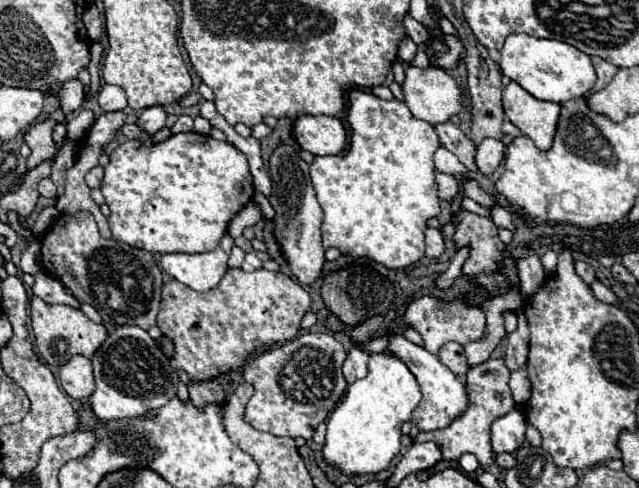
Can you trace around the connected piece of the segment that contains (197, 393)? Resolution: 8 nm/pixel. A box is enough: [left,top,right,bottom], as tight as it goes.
[188,381,224,409]

